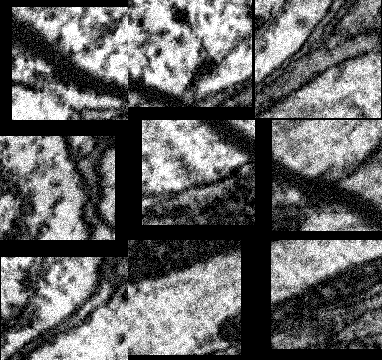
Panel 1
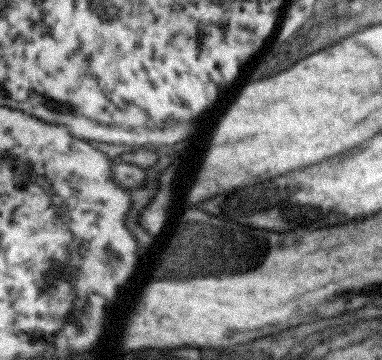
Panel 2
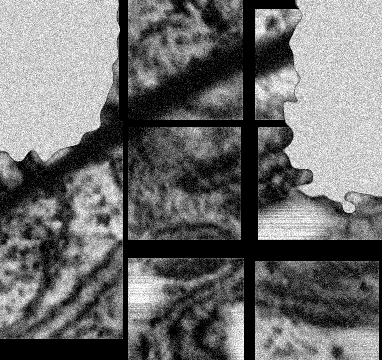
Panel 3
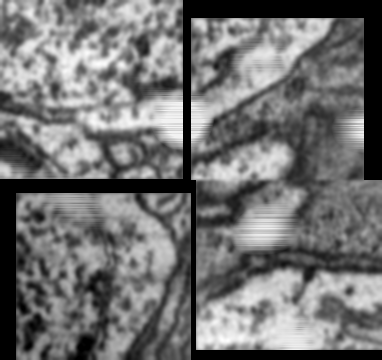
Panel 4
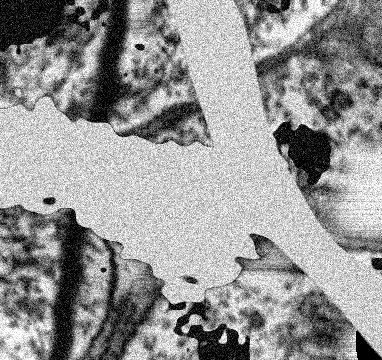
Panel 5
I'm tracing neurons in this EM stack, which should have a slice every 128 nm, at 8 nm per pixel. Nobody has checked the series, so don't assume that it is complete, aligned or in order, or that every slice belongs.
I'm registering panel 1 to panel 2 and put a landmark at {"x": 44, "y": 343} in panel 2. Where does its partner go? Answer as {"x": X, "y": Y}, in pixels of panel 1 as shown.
{"x": 26, "y": 343}

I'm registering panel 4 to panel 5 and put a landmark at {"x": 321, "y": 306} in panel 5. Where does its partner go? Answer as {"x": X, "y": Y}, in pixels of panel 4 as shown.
{"x": 363, "y": 282}

